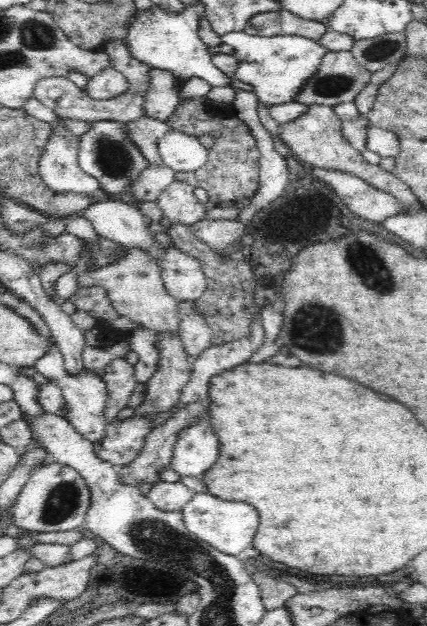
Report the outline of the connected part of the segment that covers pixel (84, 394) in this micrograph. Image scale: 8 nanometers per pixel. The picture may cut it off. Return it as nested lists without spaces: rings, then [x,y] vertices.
[[[57,344],[52,345],[52,349],[42,356],[42,359],[36,361],[35,369],[42,373],[50,383],[62,389],[64,394],[64,417],[76,428],[78,433],[82,434],[88,441],[100,443],[105,435],[105,429],[108,423],[104,413],[106,411],[108,390],[106,382],[102,376],[94,376],[90,372],[83,370],[78,376],[70,375],[64,368],[64,358]]]

